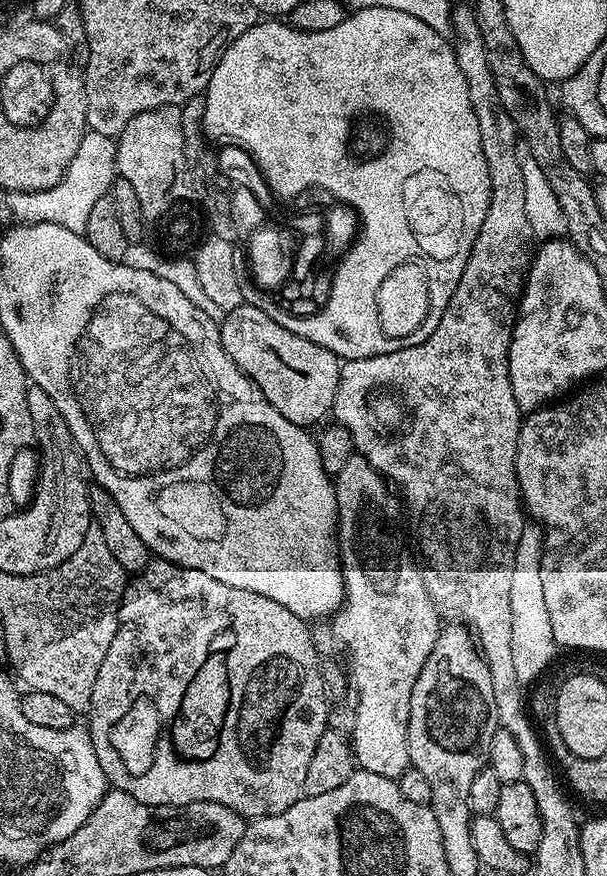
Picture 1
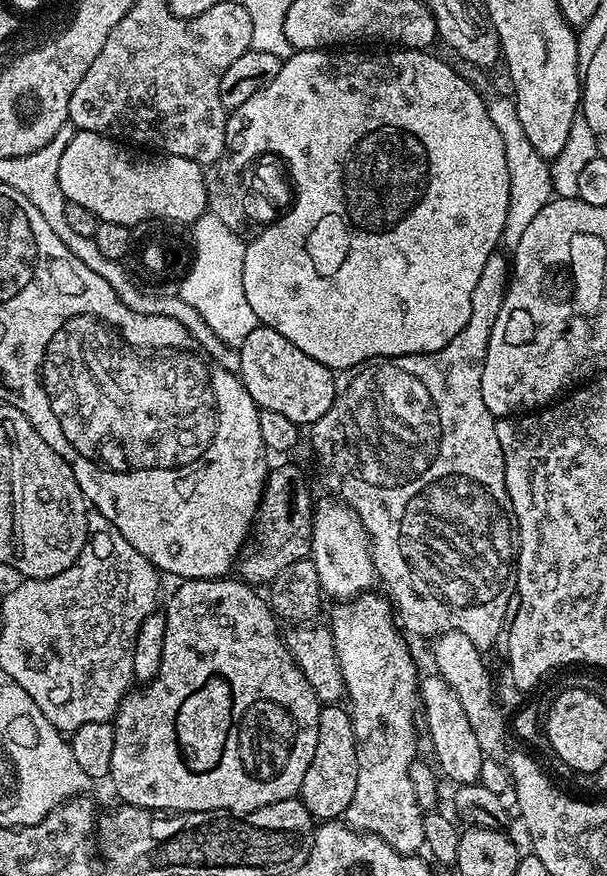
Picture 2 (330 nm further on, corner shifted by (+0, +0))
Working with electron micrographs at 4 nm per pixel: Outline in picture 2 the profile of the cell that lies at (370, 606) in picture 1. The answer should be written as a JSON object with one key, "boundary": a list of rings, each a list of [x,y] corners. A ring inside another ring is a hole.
{"boundary":[[[361,594],[347,602],[337,603],[330,621],[332,637],[336,643],[337,662],[340,664],[344,683],[346,707],[352,718],[358,750],[358,786],[354,786],[354,798],[350,798],[350,806],[344,811],[343,819],[348,827],[357,832],[374,834],[385,840],[394,850],[416,854],[425,847],[425,813],[415,797],[414,783],[410,778],[410,766],[418,758],[416,724],[418,728],[418,713],[422,708],[418,691],[421,677],[416,676],[416,660],[412,657],[407,642],[403,640],[405,637],[398,627],[393,605],[383,595],[372,595]]]}

